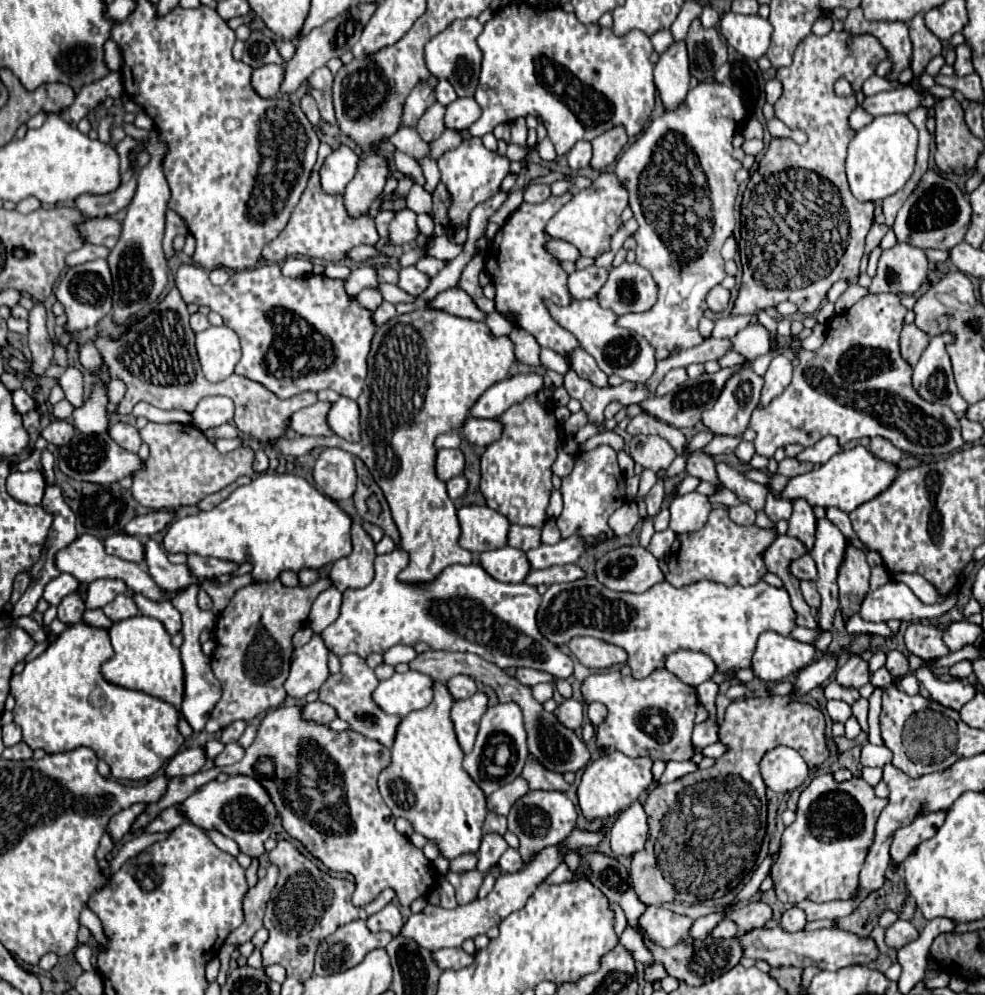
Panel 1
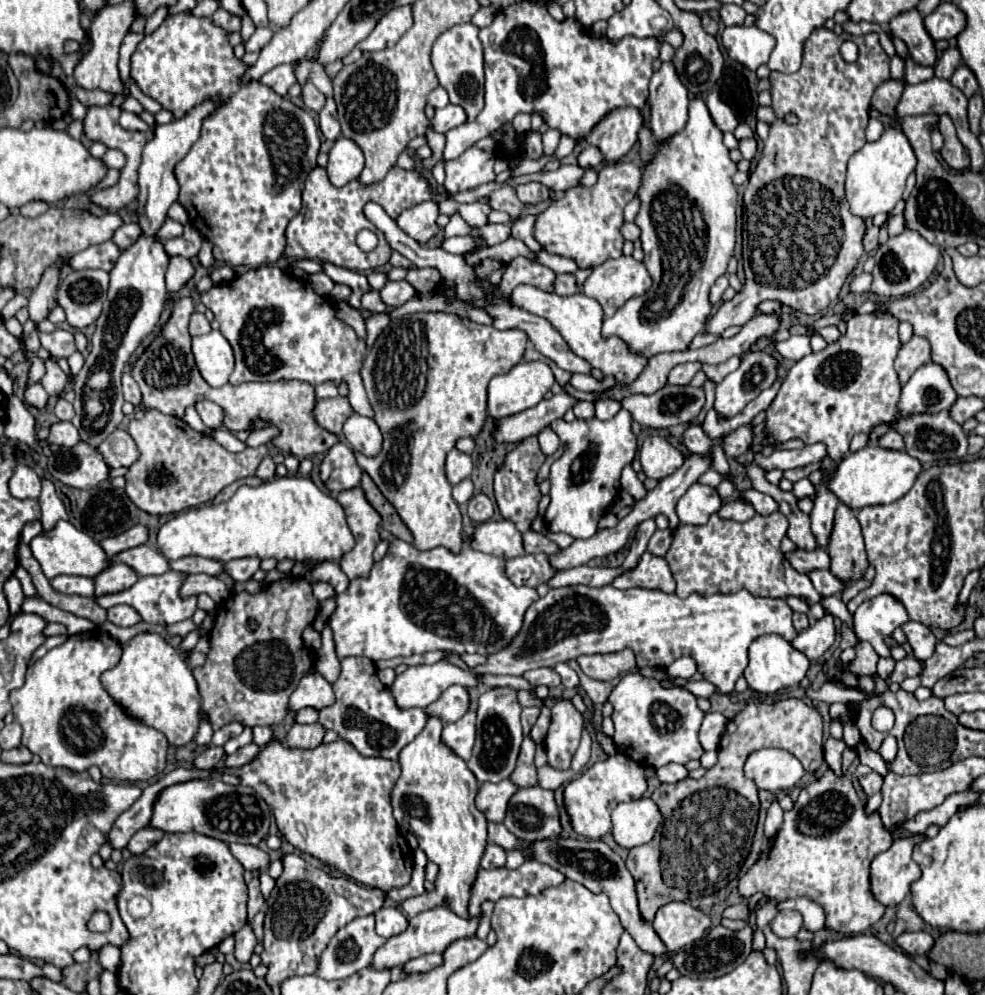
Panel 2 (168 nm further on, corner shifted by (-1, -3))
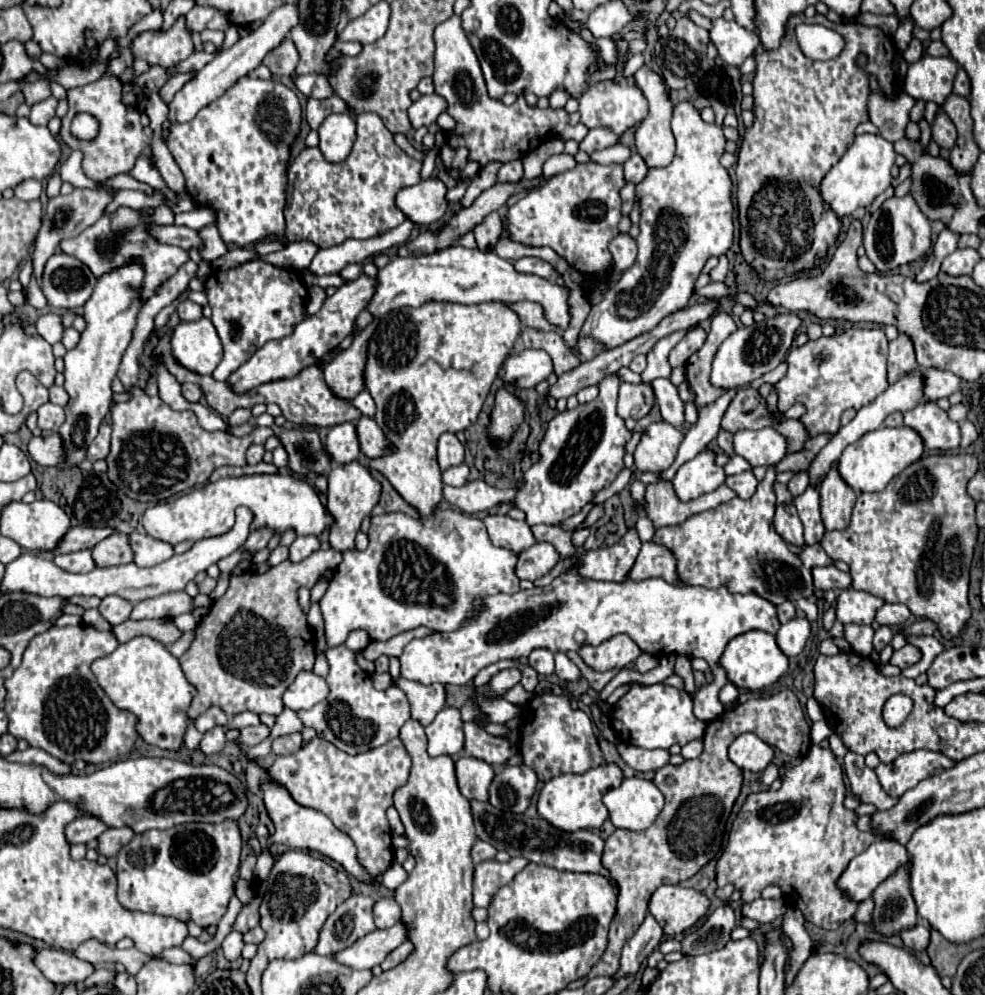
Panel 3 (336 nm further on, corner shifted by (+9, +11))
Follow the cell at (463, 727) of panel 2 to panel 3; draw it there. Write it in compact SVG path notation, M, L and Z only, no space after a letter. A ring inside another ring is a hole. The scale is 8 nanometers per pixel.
M443 708L435 720L425 728L429 740L429 754L431 756L455 756L461 754L465 748L463 738L463 720L457 708Z

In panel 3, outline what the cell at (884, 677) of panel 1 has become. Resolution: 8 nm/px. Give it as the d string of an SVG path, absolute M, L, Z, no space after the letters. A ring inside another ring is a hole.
M881 626L877 632L875 632L875 638L873 638L873 648L875 652L881 652L893 638L893 630L889 626Z

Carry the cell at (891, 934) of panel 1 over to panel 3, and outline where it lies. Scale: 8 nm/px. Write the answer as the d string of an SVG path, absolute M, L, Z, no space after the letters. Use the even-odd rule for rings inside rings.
M917 924L909 930L901 930L901 940L905 944L905 948L917 952L917 950L925 950L929 944L929 928L923 924Z

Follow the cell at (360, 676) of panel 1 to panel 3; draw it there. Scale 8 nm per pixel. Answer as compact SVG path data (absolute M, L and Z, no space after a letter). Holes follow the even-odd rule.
M345 644L327 648L325 654L329 662L329 674L325 680L331 692L317 706L297 712L301 722L305 726L313 726L317 734L347 754L359 754L397 738L401 726L411 718L405 692L397 686L389 690L377 690L369 674L357 664L357 652L349 650Z

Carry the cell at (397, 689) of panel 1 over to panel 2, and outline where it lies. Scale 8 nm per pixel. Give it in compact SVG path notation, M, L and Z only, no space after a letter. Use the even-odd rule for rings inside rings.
M549 588L547 596L539 598L527 608L523 626L515 638L499 652L489 654L485 664L467 670L447 660L431 666L409 666L401 676L395 678L391 692L401 708L427 708L451 684L473 688L479 684L483 674L521 676L531 668L555 666L557 662L569 662L583 654L607 654L631 648L637 656L639 668L667 668L673 660L691 656L705 680L715 684L719 692L731 694L735 690L737 678L747 666L747 650L753 640L765 634L779 634L791 642L797 636L791 624L791 614L793 610L785 600L755 598L747 590L727 596L691 594L687 598L679 598L677 594L645 588Z

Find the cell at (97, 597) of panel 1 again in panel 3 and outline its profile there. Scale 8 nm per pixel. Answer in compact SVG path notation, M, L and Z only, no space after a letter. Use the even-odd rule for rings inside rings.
M115 532L109 538L105 538L91 552L93 552L93 560L95 560L97 568L101 568L101 566L121 566L121 564L129 564L133 560L129 540L121 532Z

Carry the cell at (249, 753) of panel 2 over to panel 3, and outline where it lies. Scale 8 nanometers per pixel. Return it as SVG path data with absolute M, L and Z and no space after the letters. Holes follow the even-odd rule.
M257 724L257 726L247 726L247 728L241 728L239 730L239 736L237 736L237 742L245 748L251 748L255 744L259 744L263 738L269 736L269 728L263 726L263 724Z

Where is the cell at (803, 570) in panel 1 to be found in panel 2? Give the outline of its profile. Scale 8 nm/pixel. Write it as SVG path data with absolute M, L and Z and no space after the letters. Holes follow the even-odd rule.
M829 570L811 572L809 578L821 596L833 596L833 594L839 594L845 590L845 584L837 576L833 576Z

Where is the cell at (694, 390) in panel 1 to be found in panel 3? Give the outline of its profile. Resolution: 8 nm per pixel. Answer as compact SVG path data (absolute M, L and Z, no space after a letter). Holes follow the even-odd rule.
M621 382L619 386L619 404L617 404L617 414L621 418L643 418L651 412L655 406L655 394L651 384L627 384Z

